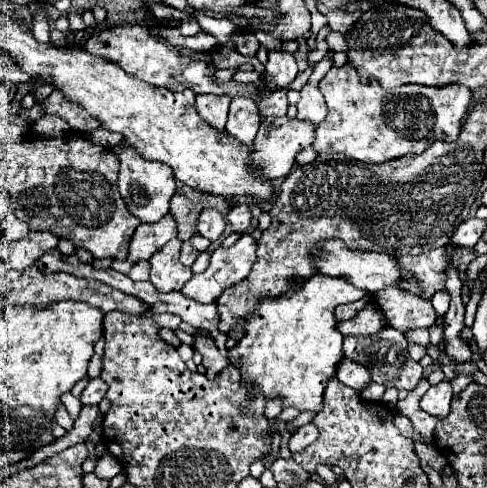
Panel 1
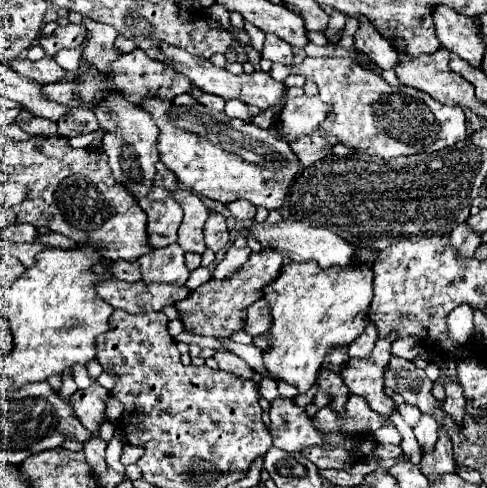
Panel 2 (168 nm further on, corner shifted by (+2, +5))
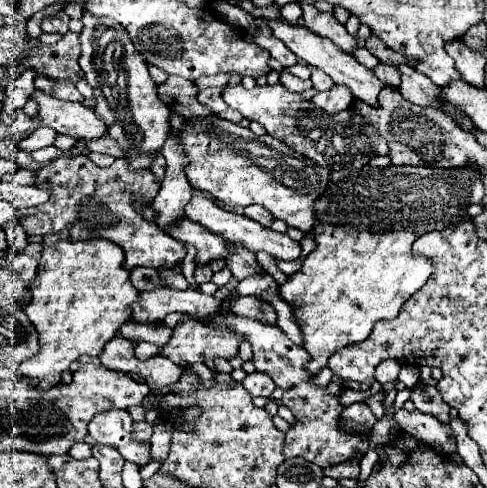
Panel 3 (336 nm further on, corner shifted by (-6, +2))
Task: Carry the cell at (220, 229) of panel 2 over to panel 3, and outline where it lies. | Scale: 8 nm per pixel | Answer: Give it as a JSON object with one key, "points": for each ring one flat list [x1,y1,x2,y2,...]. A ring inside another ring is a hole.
{"points":[[236,247,236,251,232,251,232,255,228,255,226,259,228,269,232,271,232,275,242,281,250,275,256,275,260,271,260,265,256,261,256,255,252,251,244,251,240,247]]}

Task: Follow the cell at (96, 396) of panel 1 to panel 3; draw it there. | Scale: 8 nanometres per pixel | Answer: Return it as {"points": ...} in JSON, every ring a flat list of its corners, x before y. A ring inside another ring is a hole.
{"points":[[104,411,104,415,96,415,88,425,90,443,112,445,126,461,144,467,152,461,150,457,150,441,140,443,132,439,132,417,128,411]]}

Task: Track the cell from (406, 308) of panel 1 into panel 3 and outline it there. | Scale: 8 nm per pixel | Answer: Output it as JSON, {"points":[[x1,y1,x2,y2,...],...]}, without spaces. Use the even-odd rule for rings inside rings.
{"points":[[400,409,396,413,396,423,402,431,420,439,420,443,424,443,424,445,430,445,430,447,438,445,448,455,456,453,454,433,452,433,450,425,438,421,434,415,426,415,426,413,420,413,420,411,410,413,406,409]]}

